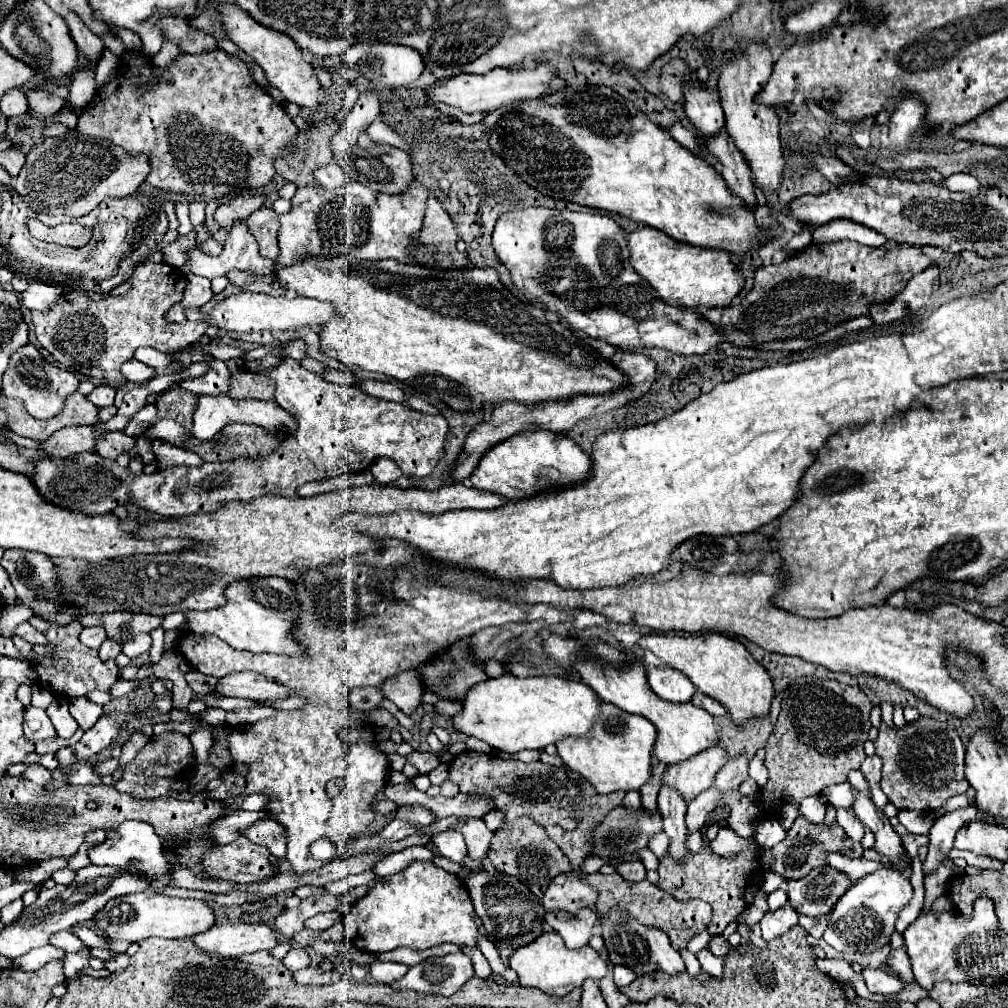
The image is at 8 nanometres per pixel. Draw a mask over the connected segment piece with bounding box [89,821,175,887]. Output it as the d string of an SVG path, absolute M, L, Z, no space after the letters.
M141 821L121 823L117 831L109 833L101 845L97 845L89 851L89 859L93 865L113 865L121 871L147 877L153 883L153 887L171 885L173 871L175 871L175 867L169 863L169 857L163 849L163 841L157 837L155 829L149 823L141 823Z

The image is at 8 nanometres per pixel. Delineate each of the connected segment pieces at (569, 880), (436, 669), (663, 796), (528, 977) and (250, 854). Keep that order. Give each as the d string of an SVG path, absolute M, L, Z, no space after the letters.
M557 875L543 897L545 911L567 911L577 913L583 907L593 907L597 901L597 891L583 883L575 875Z
M459 639L457 643L449 645L447 649L435 653L425 665L415 667L415 671L421 675L421 683L425 687L425 691L439 695L439 699L449 699L449 701L463 701L467 691L481 683L487 681L487 673L485 669L479 665L477 657L471 651L471 643L467 639Z
M661 789L659 791L659 811L663 817L663 831L669 837L669 855L675 861L683 861L689 855L689 849L685 845L687 841L687 827L685 827L685 811L687 803L673 793L673 789Z
M543 933L537 941L517 949L509 959L511 969L519 975L519 983L523 987L537 987L549 995L567 995L575 987L581 987L585 979L599 981L607 975L607 961L591 947L571 951L565 947L557 933Z
M243 835L237 837L237 841L219 847L217 851L205 853L203 865L215 879L229 879L235 883L253 883L253 881L263 881L275 875L269 863L269 851L263 845L257 845Z

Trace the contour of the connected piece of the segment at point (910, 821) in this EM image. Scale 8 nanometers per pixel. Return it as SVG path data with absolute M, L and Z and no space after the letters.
M907 809L899 811L897 819L913 835L927 835L933 824L932 817L924 816L921 811L907 811Z

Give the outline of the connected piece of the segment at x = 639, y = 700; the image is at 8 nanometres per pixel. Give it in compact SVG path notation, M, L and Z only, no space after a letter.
M577 665L577 673L579 679L585 681L595 693L599 693L605 703L611 703L627 713L641 715L657 727L657 745L653 749L653 755L659 763L667 767L707 751L721 739L715 717L709 715L705 709L695 707L693 703L669 705L667 701L661 701L661 697L657 697L649 689L643 665L637 665L637 669L605 669L605 665Z

